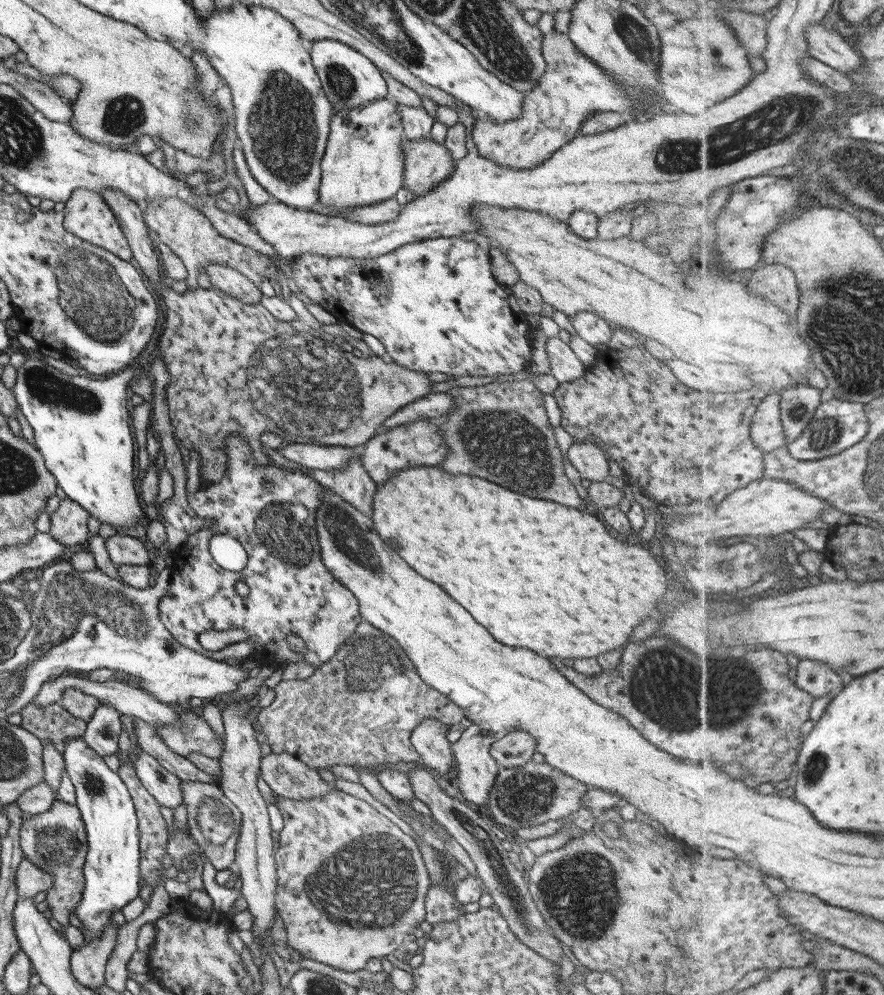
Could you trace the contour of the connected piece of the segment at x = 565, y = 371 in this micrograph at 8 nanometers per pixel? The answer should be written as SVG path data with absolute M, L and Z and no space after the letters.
M553 337L545 340L544 351L549 364L549 374L557 383L573 381L586 372L577 356L559 338Z

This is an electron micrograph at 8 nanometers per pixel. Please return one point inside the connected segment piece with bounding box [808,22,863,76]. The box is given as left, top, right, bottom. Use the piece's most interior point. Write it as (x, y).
(826, 44)

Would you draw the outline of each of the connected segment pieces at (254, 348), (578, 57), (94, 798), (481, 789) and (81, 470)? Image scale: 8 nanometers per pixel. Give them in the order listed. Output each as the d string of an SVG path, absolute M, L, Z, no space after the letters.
M104 188L99 194L103 197L103 200L108 204L110 211L116 218L122 233L124 234L125 240L127 241L128 247L130 248L132 259L137 262L139 270L143 272L147 280L151 282L153 288L156 290L157 294L163 300L163 306L165 306L165 332L161 336L161 342L159 344L159 354L158 356L163 359L163 365L167 369L167 374L169 374L169 382L165 386L165 405L167 405L168 417L170 420L170 428L173 428L175 438L179 440L183 448L187 449L189 453L191 451L197 452L199 455L199 472L202 485L207 486L210 483L217 482L225 472L227 468L227 455L225 455L225 437L229 433L237 433L243 438L246 438L251 452L251 458L257 466L263 466L270 464L268 456L265 456L261 452L261 445L259 445L259 436L265 431L274 432L279 435L285 443L290 444L315 444L315 445L331 445L336 447L363 447L373 435L376 434L377 426L382 423L388 416L391 416L395 411L398 411L402 406L405 406L419 398L423 398L427 394L431 393L430 382L424 373L419 373L417 371L411 371L398 366L391 360L385 357L374 356L362 356L361 358L355 358L351 353L344 352L339 348L336 343L328 343L323 340L311 338L311 334L304 331L296 332L289 323L281 322L276 320L263 305L259 303L255 304L245 304L232 296L229 296L226 292L220 291L219 289L206 289L199 288L196 286L193 290L187 289L183 293L179 294L173 291L170 287L170 282L167 279L163 279L161 273L159 256L155 249L155 244L153 241L147 237L148 228L142 219L141 208L132 200L129 200L122 192L118 190L113 190L112 188Z
M553 29L550 33L543 34L540 51L546 69L538 83L531 90L524 93L521 115L499 128L493 127L493 124L487 118L479 118L472 126L470 135L477 152L483 158L488 158L499 166L509 167L513 170L525 170L526 168L539 166L543 160L547 160L558 148L570 141L575 136L575 132L578 132L581 123L587 120L587 116L593 114L593 112L615 112L626 118L626 120L635 121L649 107L653 107L655 112L661 113L667 113L674 109L659 93L646 96L644 100L634 100L632 96L628 96L624 92L624 88L614 78L606 74L592 60L583 56L567 36L561 32Z
M67 738L61 755L64 771L75 790L74 806L83 822L87 842L82 873L84 887L75 915L89 934L91 942L101 936L105 926L111 926L111 912L120 911L138 896L138 825L133 802L124 782L107 767L102 756L89 748L82 738Z
M472 724L463 730L456 742L450 744L453 758L457 762L457 788L467 803L477 807L486 805L489 789L500 769L489 752L493 741L494 738L490 734L483 734L476 724Z
M27 358L16 368L17 378L12 389L16 406L32 428L35 449L41 455L45 469L53 475L56 485L68 499L87 510L90 516L97 518L100 523L113 525L118 534L121 528L127 528L137 520L148 521L133 490L134 440L129 431L127 411L127 386L138 376L141 361L135 358L131 366L110 374L105 380L90 380L85 376L67 376L41 360Z

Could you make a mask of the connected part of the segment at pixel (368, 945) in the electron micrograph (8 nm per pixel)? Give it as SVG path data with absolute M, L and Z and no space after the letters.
M333 789L333 792L329 792L323 797L311 798L311 800L289 800L278 797L275 806L282 816L283 828L279 831L279 836L277 836L279 848L274 853L276 876L274 905L285 927L286 944L299 952L304 958L316 960L331 966L331 968L344 970L345 972L364 969L366 962L371 958L380 959L386 957L393 959L398 956L402 948L409 946L412 933L419 927L419 923L424 920L424 896L431 883L415 841L403 834L393 822L385 818L383 814L379 814L375 808L371 808L367 802L349 796L349 794L345 794L345 792L338 789Z

